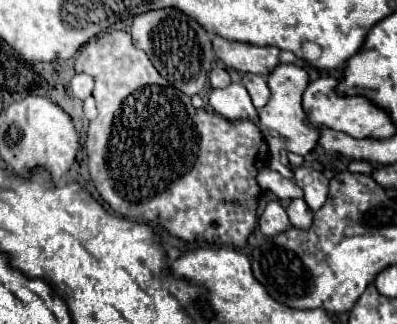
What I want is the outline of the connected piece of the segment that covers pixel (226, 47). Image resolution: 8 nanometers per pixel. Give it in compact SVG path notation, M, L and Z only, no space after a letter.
M213 37L213 51L217 57L231 69L239 73L257 73L269 75L279 65L277 47L257 47L237 41L227 41L223 37Z

